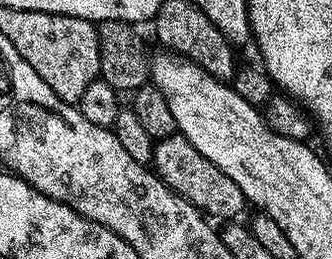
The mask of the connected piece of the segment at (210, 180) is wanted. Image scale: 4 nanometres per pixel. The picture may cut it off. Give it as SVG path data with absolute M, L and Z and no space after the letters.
M175 135L161 138L154 146L152 168L169 189L176 190L181 197L188 199L211 218L238 219L241 218L238 216L242 208L247 208L248 202L240 187L236 187L236 183L232 183L232 179L228 179L228 175L224 175L216 163L208 163L208 159L204 159L204 155L200 155L200 151L196 151L186 137Z

